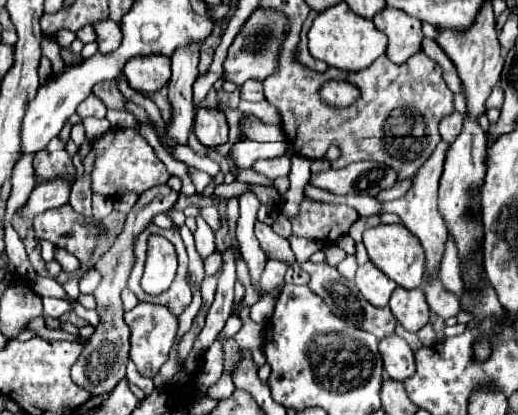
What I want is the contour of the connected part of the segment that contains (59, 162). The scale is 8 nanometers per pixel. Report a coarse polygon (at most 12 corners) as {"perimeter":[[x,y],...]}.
{"perimeter":[[62,139],[34,155],[34,175],[42,181],[76,179]]}

